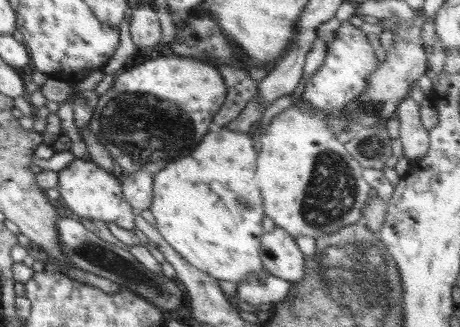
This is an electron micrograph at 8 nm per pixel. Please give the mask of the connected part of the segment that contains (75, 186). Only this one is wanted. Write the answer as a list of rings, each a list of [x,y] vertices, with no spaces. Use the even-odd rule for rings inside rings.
[[[75,158],[70,165],[57,172],[57,189],[60,192],[60,201],[79,218],[113,222],[122,228],[131,230],[135,227],[134,208],[124,198],[121,189],[122,174],[108,172],[100,168],[94,161]]]

